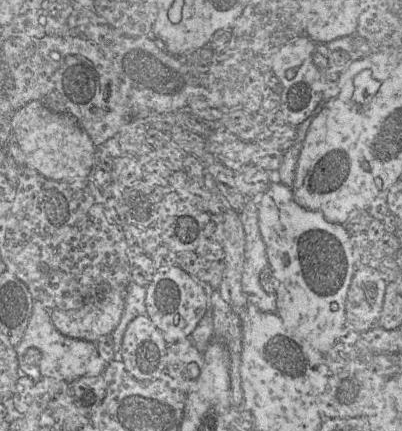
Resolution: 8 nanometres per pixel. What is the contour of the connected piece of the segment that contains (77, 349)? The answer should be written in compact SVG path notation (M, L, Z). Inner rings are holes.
M34 300L32 315L21 342L16 346L20 371L31 377L35 383L43 377L53 377L73 382L81 377L94 377L104 373L108 362L103 360L98 353L96 343L74 339L60 333L52 323L51 310L41 302ZM30 348L42 351L38 366L25 364L25 354Z

